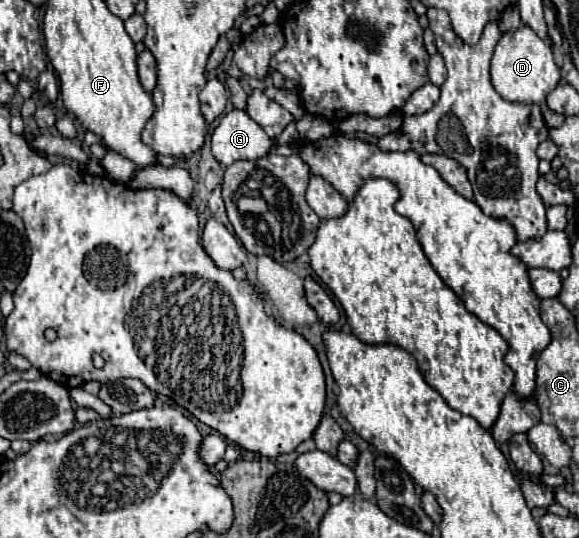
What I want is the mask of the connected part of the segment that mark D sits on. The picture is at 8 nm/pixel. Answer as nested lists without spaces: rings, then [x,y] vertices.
[[[520,26],[514,32],[502,34],[492,56],[490,72],[492,72],[492,86],[508,102],[542,104],[546,96],[560,82],[560,68],[554,62],[550,44],[546,44],[532,28],[526,28],[526,26]]]

